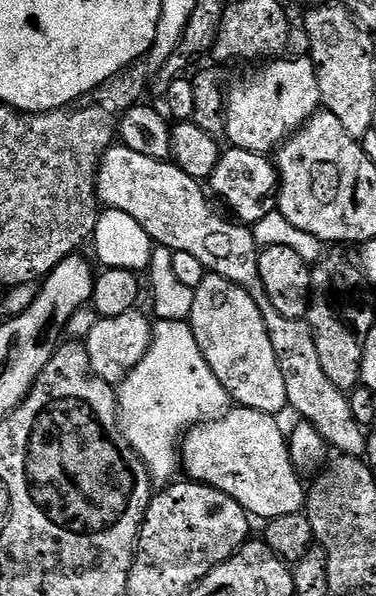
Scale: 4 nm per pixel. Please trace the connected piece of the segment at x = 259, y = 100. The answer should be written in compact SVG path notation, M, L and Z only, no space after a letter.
M303 54L296 60L275 58L264 63L260 72L239 80L225 96L225 137L227 144L233 148L250 152L270 153L278 149L292 134L299 131L321 108L321 90L317 86L317 74L310 55Z

